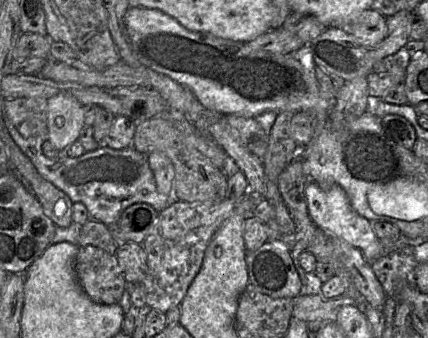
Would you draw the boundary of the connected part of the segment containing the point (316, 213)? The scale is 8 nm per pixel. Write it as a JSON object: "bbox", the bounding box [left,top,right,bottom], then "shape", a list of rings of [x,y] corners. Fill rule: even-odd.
{"bbox":[305,182,383,264],"shape":[[[315,182],[305,187],[308,213],[313,223],[323,231],[330,232],[350,246],[358,249],[363,258],[372,264],[383,255],[383,246],[372,229],[371,222],[360,216],[352,207],[346,193],[339,186],[322,189]]]}

